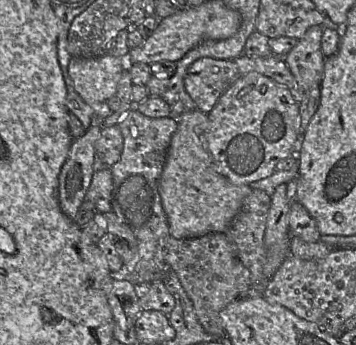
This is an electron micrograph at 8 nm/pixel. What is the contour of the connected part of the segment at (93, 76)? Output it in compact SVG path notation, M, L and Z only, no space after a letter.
M105 54L99 58L72 57L68 72L79 96L88 104L108 101L116 95L118 82L123 70L129 70L128 58Z

